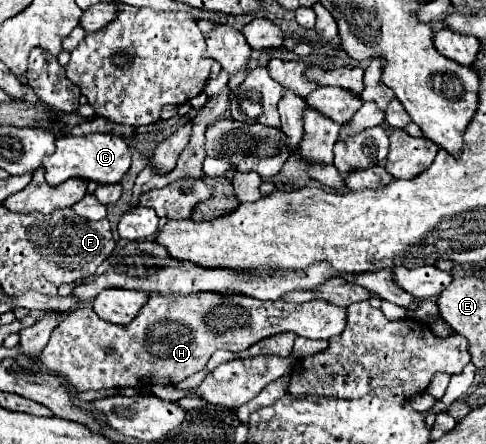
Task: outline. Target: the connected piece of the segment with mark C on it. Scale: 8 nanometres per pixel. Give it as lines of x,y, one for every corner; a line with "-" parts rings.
62,134
56,136
54,144
56,144
54,154
42,160
42,166
46,170
46,180
50,186
58,186
74,176
82,176
88,182
96,182
96,184
116,184
124,178
124,174
130,168
130,158
132,158
130,148
120,136
114,134
86,134
86,136

